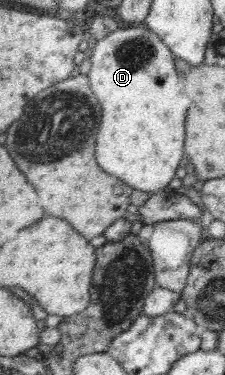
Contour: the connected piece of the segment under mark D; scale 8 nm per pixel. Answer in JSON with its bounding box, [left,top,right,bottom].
[88,26,191,193]

